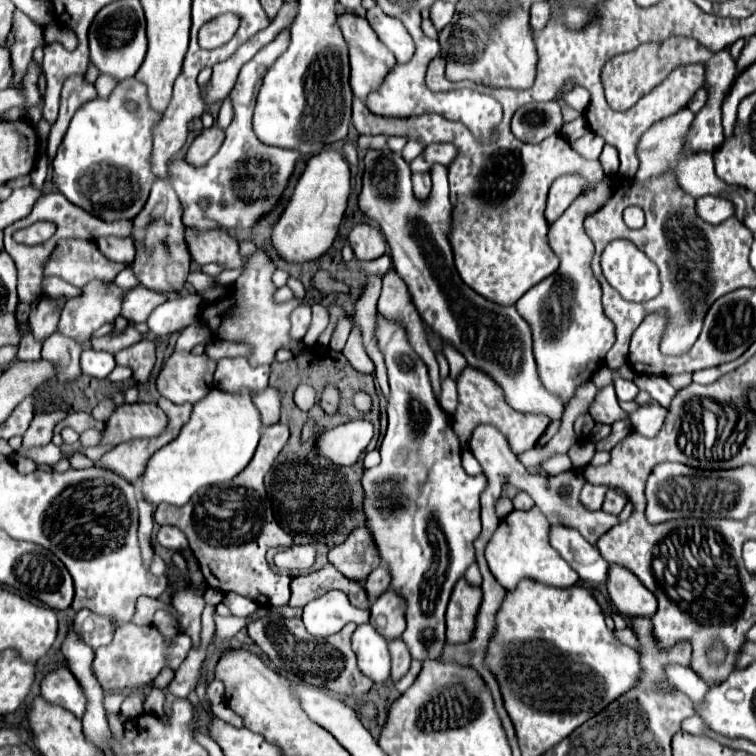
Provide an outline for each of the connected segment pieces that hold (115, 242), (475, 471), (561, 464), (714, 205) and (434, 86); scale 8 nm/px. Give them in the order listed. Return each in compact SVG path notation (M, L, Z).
M103 236L103 238L97 238L95 244L107 258L111 258L115 262L133 262L133 258L135 258L135 244L129 236L127 238Z
M465 450L461 455L462 466L464 470L469 472L469 475L475 476L482 473L482 468L480 464L471 456L471 452L469 450Z
M555 454L555 456L547 458L547 460L541 464L541 468L543 468L547 474L559 474L559 472L565 472L565 470L569 470L569 468L573 468L573 466L571 466L571 460L569 460L567 454Z
M703 196L697 200L697 214L711 224L721 224L723 220L735 214L735 208L733 208L733 202L729 200L723 200L717 196Z
M439 56L429 64L427 70L427 88L431 92L439 92L439 90L453 90L453 82L449 82L445 78L445 60L441 60Z

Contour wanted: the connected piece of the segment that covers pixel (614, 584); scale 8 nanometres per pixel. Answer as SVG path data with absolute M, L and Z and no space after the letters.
M611 564L605 586L613 606L623 616L653 616L655 614L657 598L625 566Z

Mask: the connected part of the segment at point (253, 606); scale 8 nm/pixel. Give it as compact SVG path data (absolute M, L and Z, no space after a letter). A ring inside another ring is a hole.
M233 592L225 594L225 606L229 606L229 610L231 610L233 616L243 616L243 618L249 616L249 614L253 614L259 608L257 602L247 600L247 598L243 598L239 594L233 594Z

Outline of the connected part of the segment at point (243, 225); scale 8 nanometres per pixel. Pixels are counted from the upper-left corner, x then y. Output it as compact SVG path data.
M283 28L273 42L263 46L239 72L229 100L233 104L233 120L225 130L225 142L221 150L207 162L207 166L193 168L183 158L173 158L169 172L173 174L173 188L183 206L183 222L197 230L225 228L231 236L249 238L251 226L269 212L283 194L287 180L295 168L299 152L265 146L257 140L251 128L251 116L255 108L255 96L261 86L263 74L273 62L287 50L289 30Z

